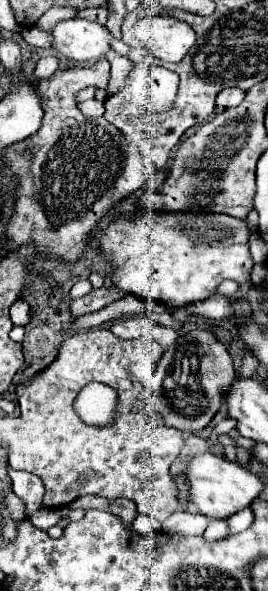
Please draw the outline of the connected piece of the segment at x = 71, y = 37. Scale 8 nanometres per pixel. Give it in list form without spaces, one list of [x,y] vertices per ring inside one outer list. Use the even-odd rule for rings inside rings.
[[[85,18],[61,20],[51,28],[49,34],[51,34],[51,48],[61,58],[79,64],[91,64],[101,60],[103,52],[109,48],[107,28]]]

